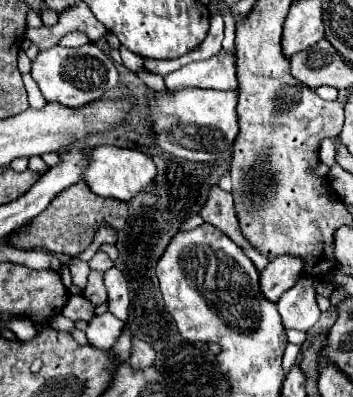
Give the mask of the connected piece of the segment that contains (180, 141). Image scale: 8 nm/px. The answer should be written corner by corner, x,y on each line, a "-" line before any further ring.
186,88
180,92
154,92
154,98
150,98
150,112
158,146
178,158
196,162
228,160
240,130
234,96
236,90
218,92

